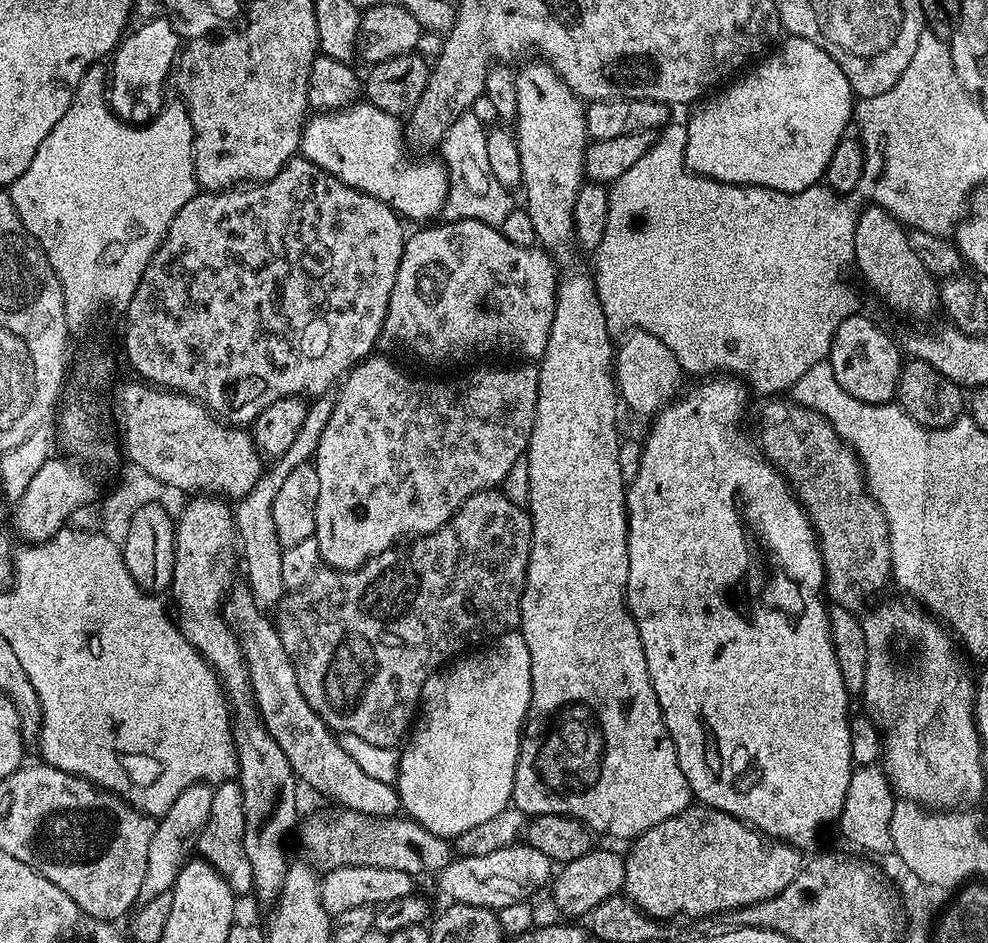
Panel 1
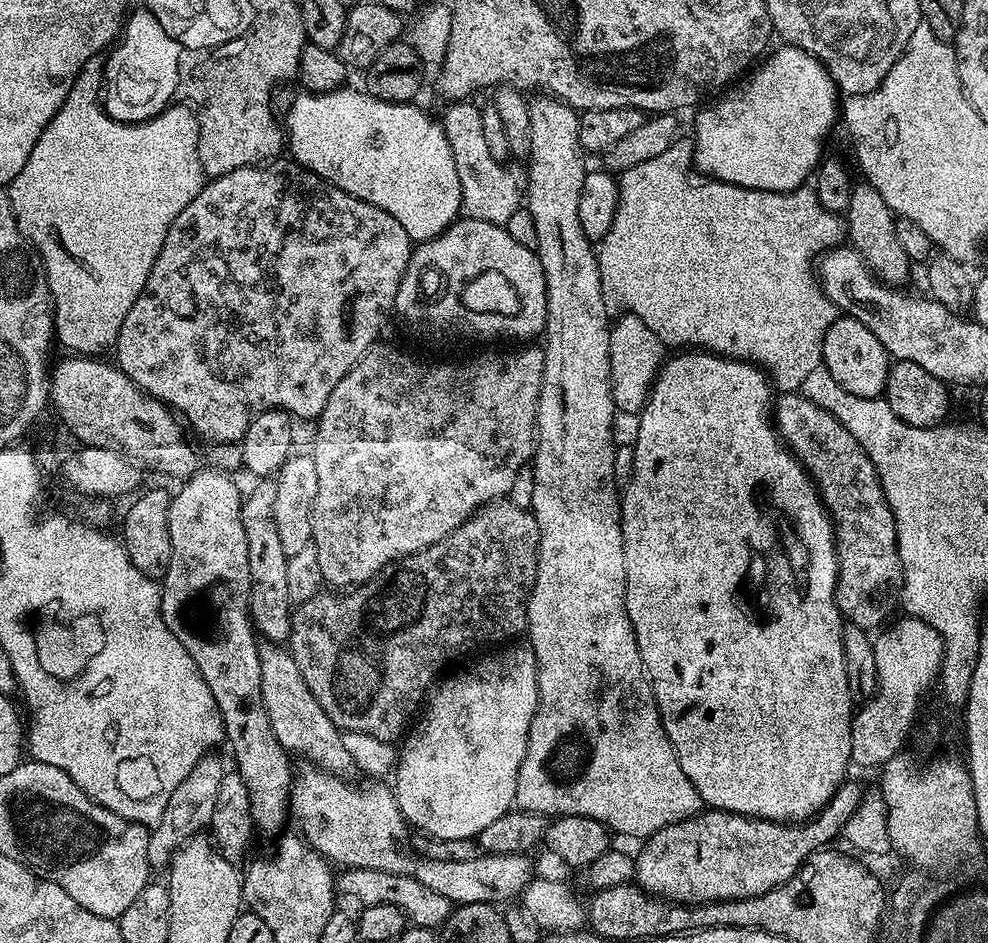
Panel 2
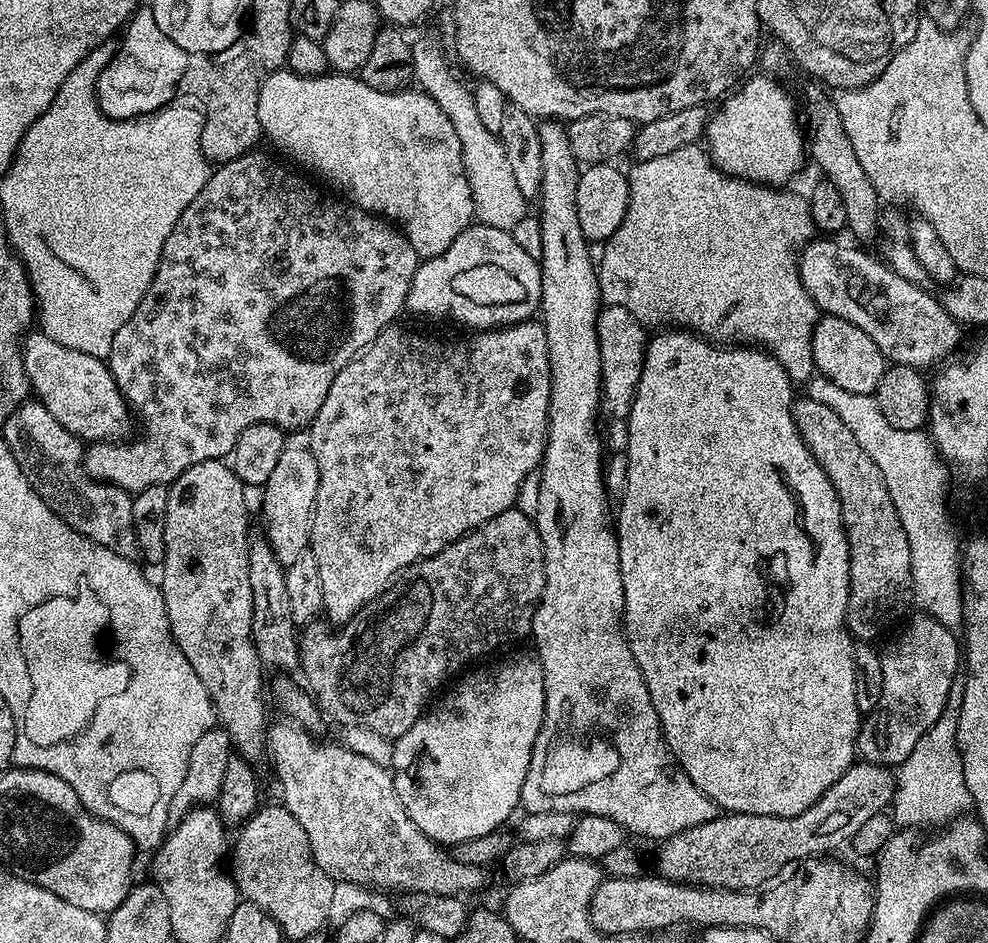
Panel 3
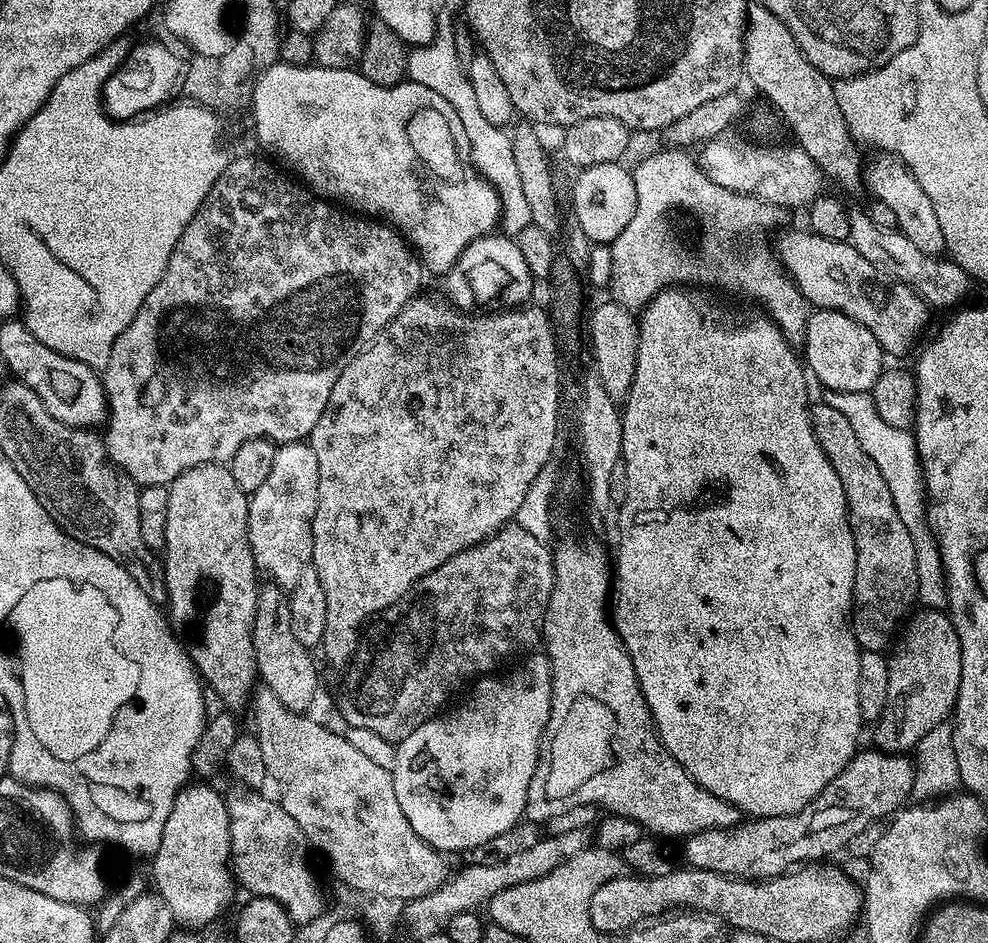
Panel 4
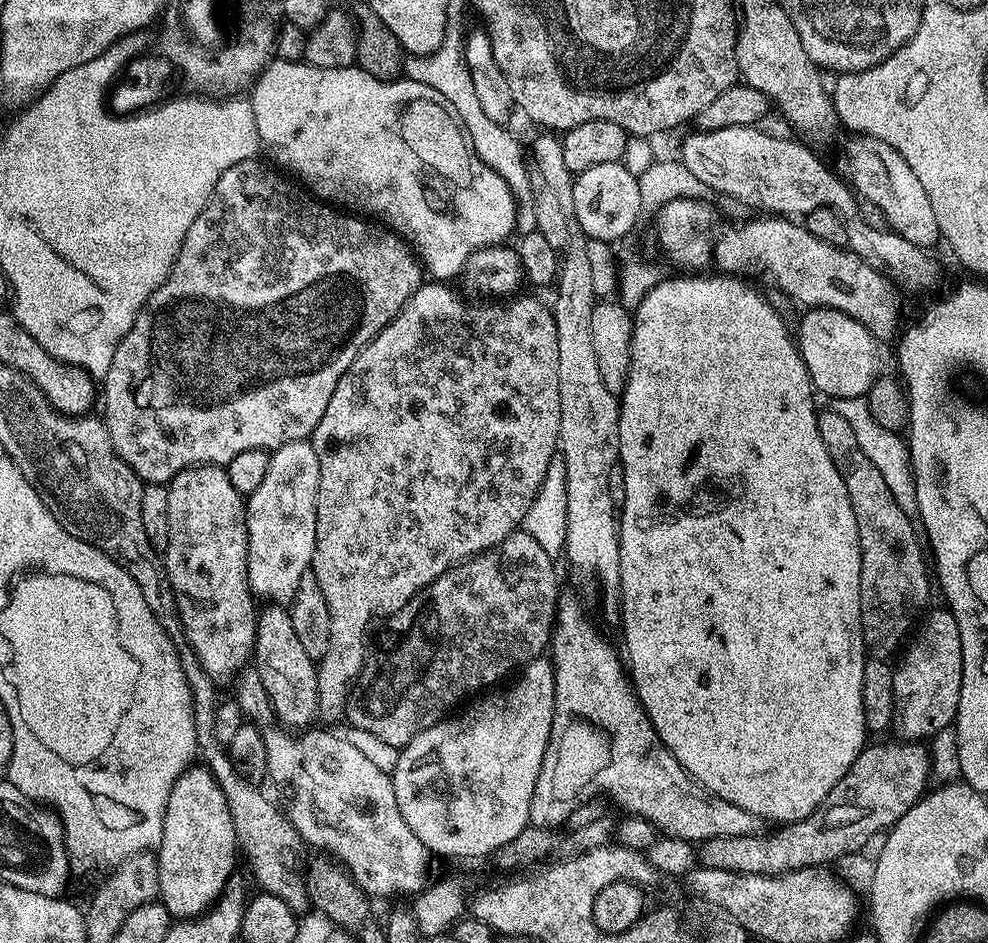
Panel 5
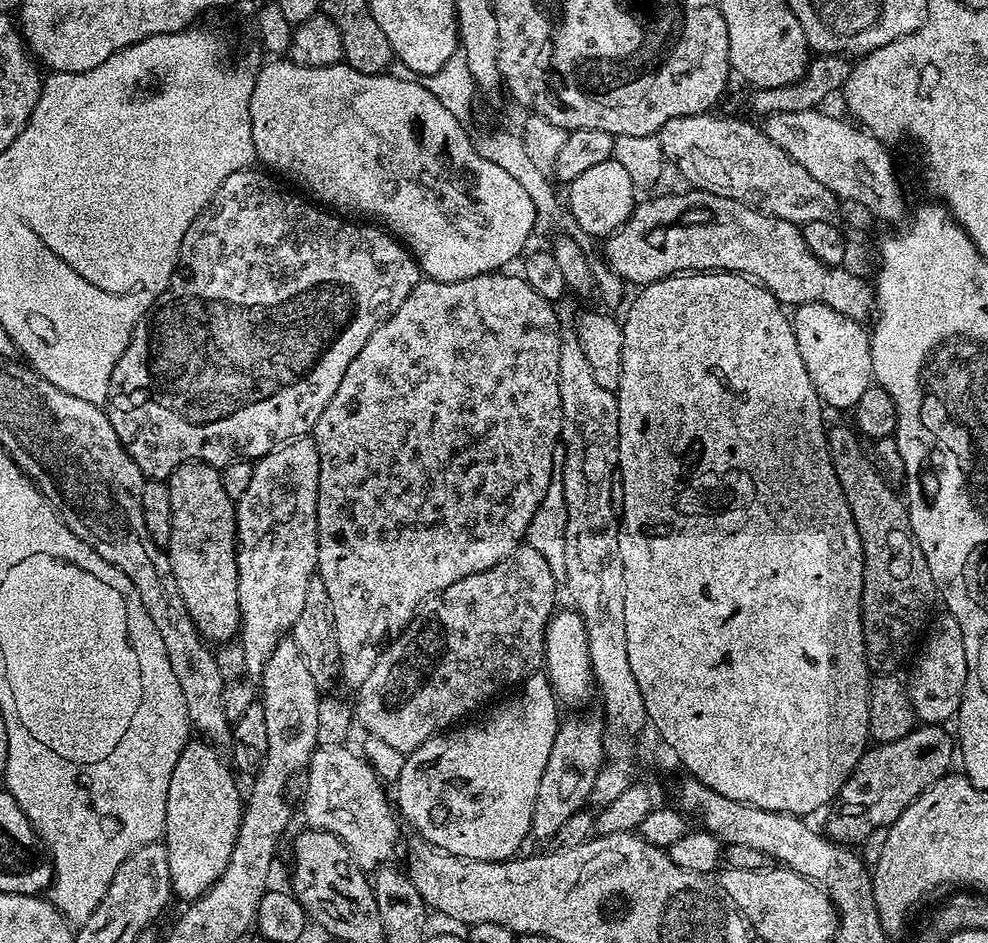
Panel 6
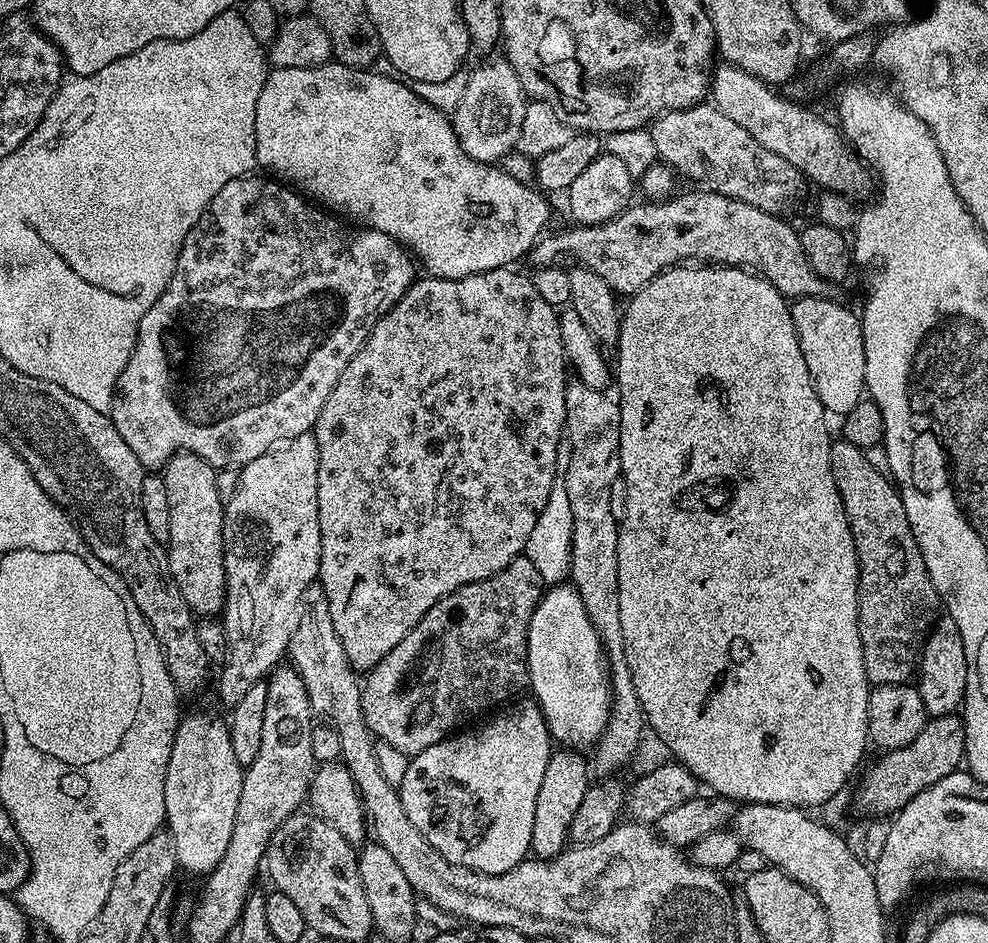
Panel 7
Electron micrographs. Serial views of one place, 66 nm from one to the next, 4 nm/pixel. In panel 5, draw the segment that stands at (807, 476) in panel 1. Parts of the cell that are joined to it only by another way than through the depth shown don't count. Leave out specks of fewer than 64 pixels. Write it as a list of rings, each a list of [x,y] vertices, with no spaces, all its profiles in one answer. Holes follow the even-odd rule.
[[[831,410],[821,411],[818,415],[818,431],[822,434],[822,442],[826,442],[826,450],[830,450],[834,466],[838,466],[838,474],[842,474],[846,482],[850,506],[854,506],[854,518],[858,522],[862,554],[860,617],[864,631],[864,647],[871,659],[891,661],[892,655],[901,651],[914,625],[929,607],[930,568],[926,563],[926,552],[913,517],[904,512],[902,506],[898,506],[894,494],[890,494],[890,489],[887,488],[882,474],[878,474],[874,462],[870,462],[862,446],[858,446],[854,429],[846,423],[846,418]]]

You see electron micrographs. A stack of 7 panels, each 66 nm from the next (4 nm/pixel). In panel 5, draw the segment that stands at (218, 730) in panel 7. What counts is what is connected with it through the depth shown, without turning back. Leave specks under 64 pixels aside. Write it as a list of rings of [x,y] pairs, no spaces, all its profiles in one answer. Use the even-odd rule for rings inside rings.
[[[189,766],[178,782],[174,782],[174,790],[170,790],[162,826],[162,842],[154,852],[160,886],[159,903],[166,906],[173,918],[197,917],[218,900],[228,879],[237,869],[236,852],[238,854],[234,818],[230,818],[230,806],[226,802],[226,794],[222,794],[222,786],[218,786],[207,768]]]

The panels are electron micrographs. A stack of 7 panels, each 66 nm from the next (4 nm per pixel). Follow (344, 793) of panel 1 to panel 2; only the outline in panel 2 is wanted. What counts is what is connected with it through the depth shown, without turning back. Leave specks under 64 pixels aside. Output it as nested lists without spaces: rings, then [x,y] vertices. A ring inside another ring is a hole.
[[[264,642],[260,647],[260,670],[262,684],[260,697],[266,706],[266,714],[270,718],[270,726],[274,738],[293,757],[301,756],[311,767],[335,776],[347,777],[348,771],[353,771],[354,765],[350,753],[346,751],[341,729],[318,706],[318,698],[310,694],[310,686],[302,682],[302,674],[298,670],[298,662],[294,662],[291,652],[279,643]]]

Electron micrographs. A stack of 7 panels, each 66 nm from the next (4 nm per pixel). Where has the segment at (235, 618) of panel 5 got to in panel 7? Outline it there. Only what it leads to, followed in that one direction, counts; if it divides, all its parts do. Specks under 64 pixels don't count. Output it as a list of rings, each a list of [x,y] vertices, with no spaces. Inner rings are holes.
[[[177,452],[164,463],[162,475],[170,501],[170,534],[166,541],[170,574],[182,590],[182,598],[200,618],[224,611],[226,566],[224,565],[224,506],[215,485],[217,469],[193,452]]]

